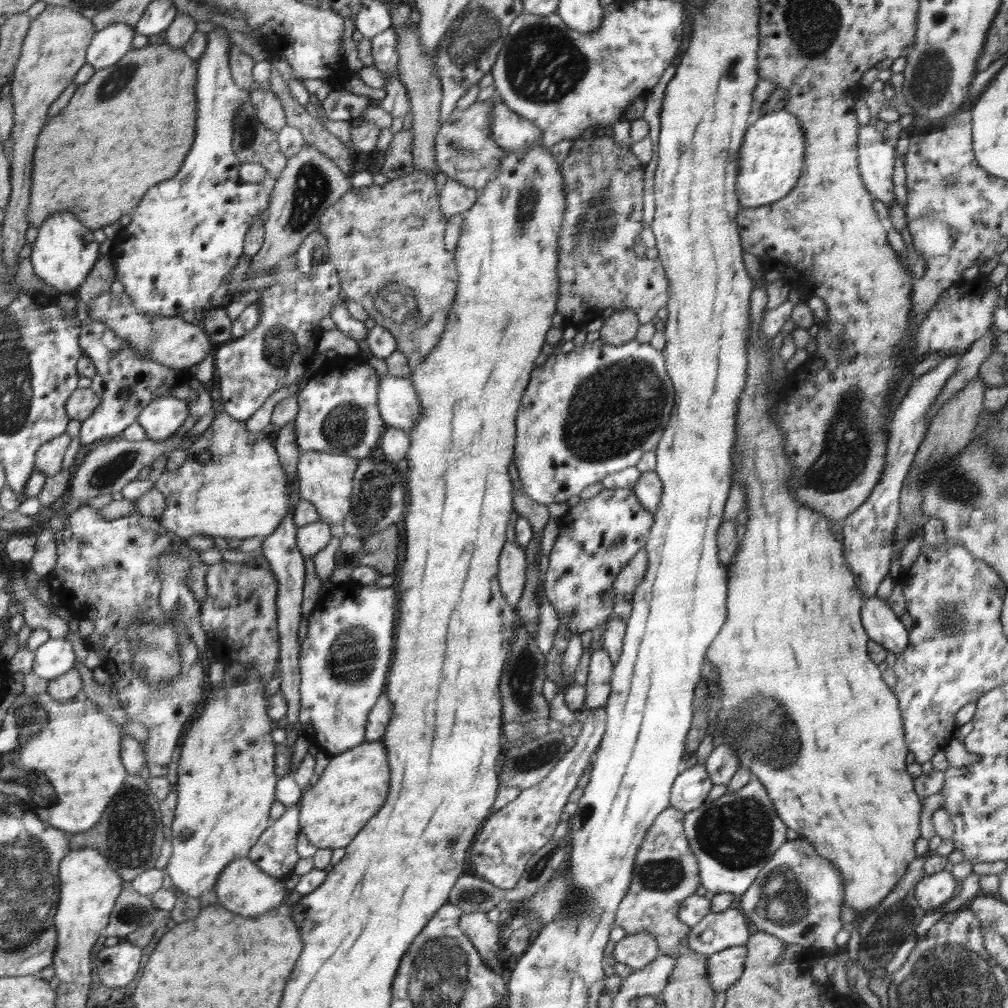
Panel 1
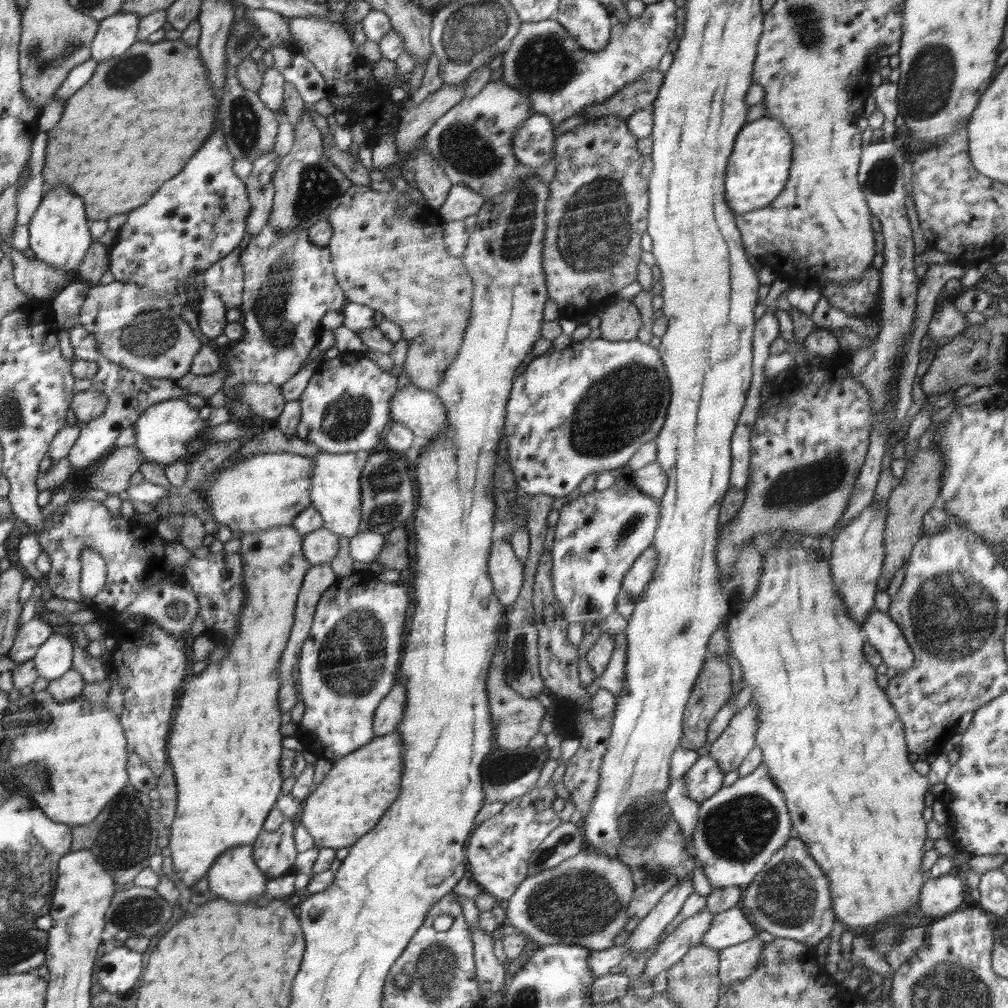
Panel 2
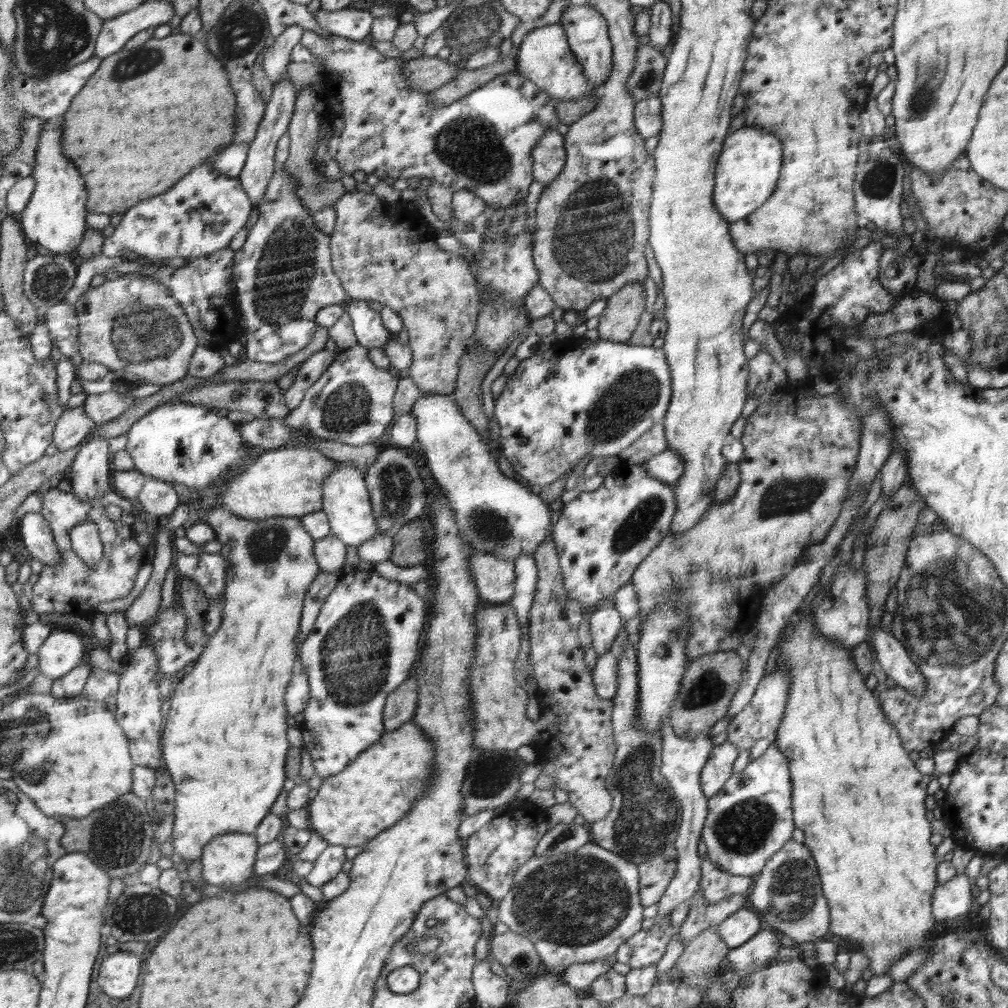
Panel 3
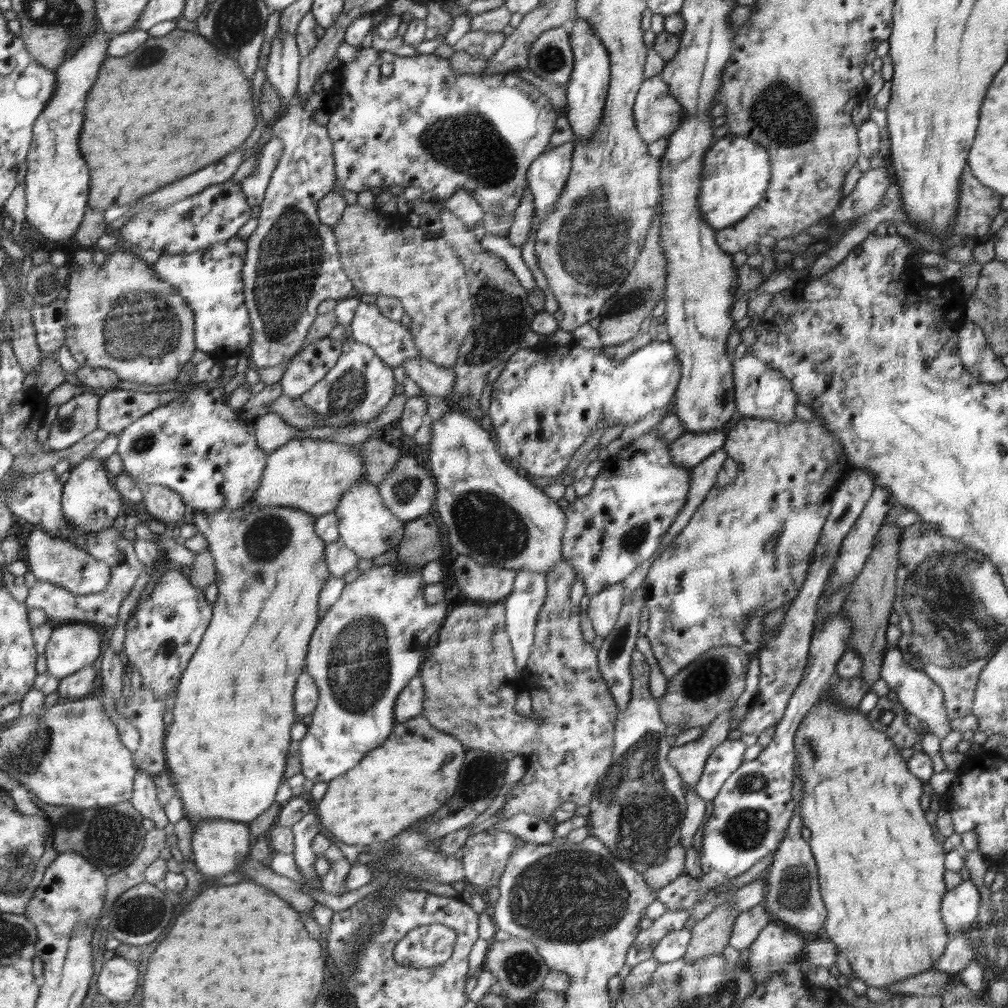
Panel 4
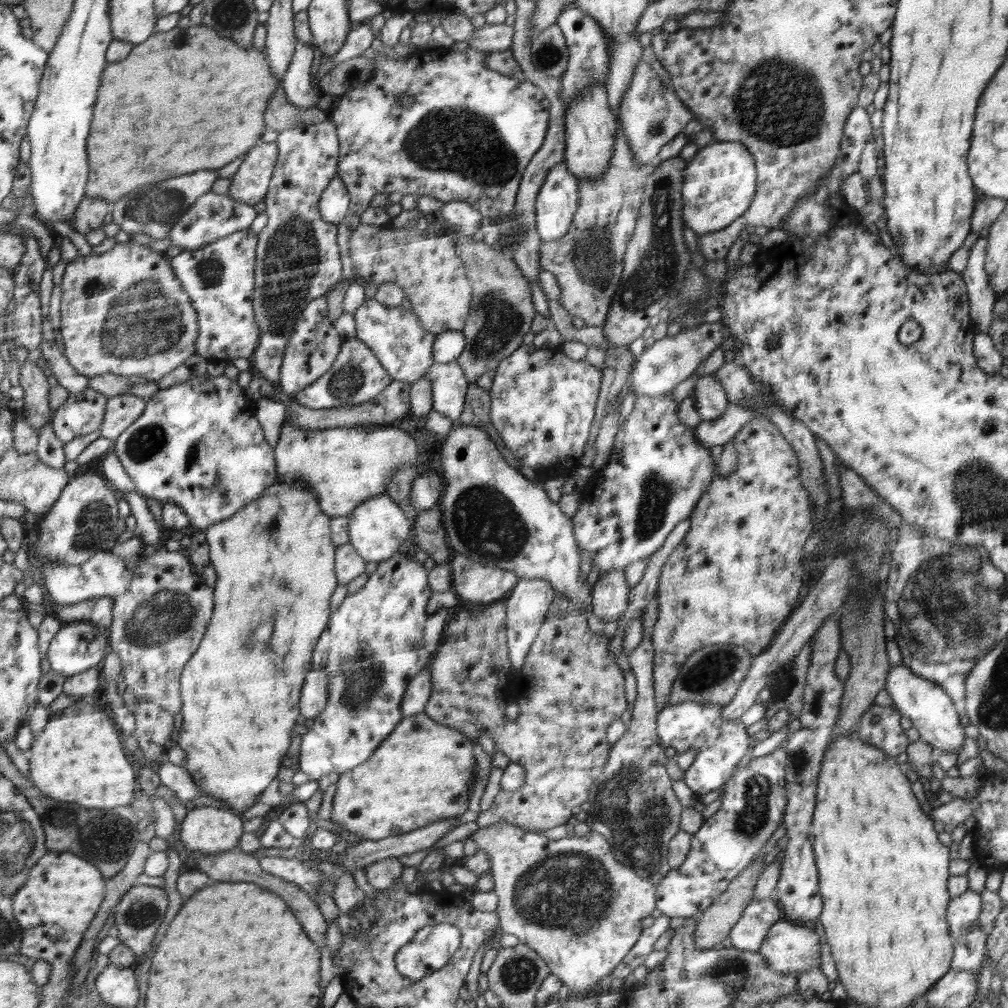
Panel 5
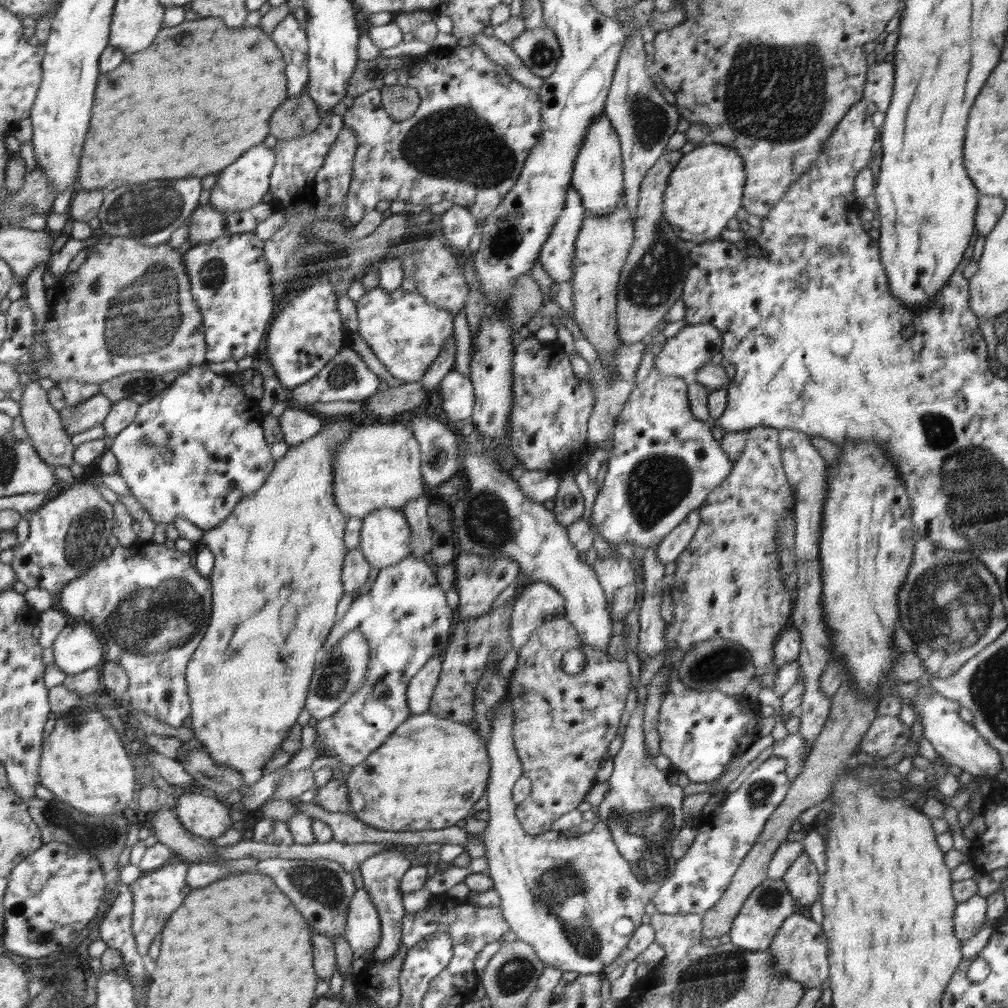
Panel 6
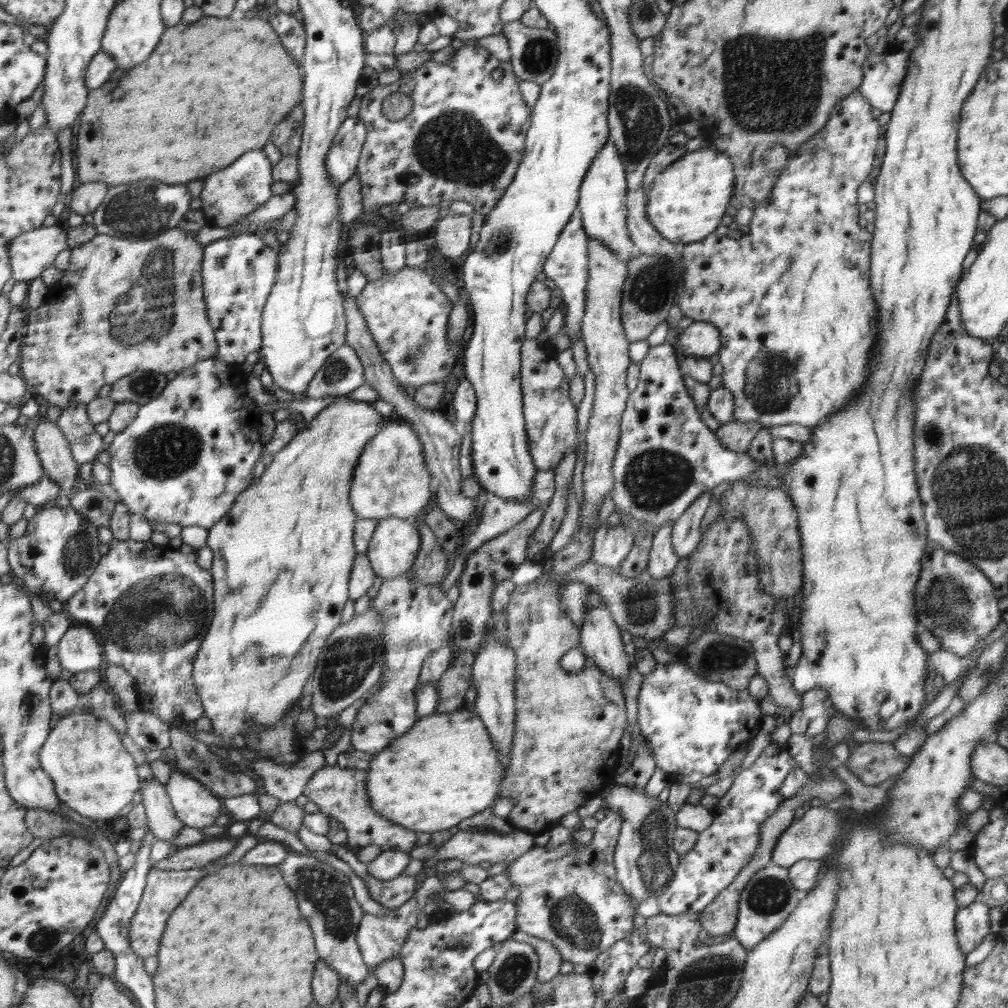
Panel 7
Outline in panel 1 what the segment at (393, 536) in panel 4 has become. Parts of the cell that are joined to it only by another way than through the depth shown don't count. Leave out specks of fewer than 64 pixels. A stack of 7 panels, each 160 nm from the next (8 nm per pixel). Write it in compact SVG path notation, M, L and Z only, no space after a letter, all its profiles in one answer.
M301 451L297 464L298 494L316 507L320 521L328 525L343 522L351 512L355 473L359 465L360 460L344 453Z

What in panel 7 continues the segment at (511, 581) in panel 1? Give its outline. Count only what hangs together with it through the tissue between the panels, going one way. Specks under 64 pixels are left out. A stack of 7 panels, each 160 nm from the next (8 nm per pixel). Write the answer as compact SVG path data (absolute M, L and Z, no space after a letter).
M544 507L533 510L512 530L493 537L468 557L464 571L458 579L459 598L456 600L455 618L451 622L453 628L451 644L455 650L465 650L466 652L479 650L483 638L488 633L488 622L492 612L492 594L496 590L496 583L510 579L514 570L520 564L527 562L529 537L540 526L544 511Z

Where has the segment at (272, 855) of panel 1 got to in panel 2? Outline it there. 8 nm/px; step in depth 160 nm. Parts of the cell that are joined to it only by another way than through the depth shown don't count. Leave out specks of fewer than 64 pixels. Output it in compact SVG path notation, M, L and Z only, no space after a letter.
M287 818L274 832L263 831L252 843L254 859L268 878L284 875L295 863L296 850L294 831L297 819Z

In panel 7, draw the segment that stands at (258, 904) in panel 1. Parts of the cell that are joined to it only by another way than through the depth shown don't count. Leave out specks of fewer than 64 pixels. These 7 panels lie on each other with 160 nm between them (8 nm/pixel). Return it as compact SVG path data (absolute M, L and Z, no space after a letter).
M171 771L164 788L176 812L175 817L186 826L202 830L214 824L214 818L220 816L222 802L192 777Z

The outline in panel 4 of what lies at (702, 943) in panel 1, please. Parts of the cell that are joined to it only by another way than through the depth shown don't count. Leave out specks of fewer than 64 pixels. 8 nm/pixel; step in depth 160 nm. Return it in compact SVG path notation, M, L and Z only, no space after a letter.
M764 904L740 912L732 929L730 938L732 948L741 952L747 950L757 940L763 928L766 928L770 922L770 914L768 914Z

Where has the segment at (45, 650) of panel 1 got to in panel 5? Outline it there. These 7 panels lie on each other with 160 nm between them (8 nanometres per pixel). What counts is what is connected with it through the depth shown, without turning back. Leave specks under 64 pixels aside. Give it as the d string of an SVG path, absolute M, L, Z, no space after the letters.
M74 621L62 627L50 641L47 650L51 670L64 674L68 678L96 668L96 664L104 658L104 652L108 646L108 638L104 632L106 632L106 628L102 630L102 628L98 628L98 625L88 621Z

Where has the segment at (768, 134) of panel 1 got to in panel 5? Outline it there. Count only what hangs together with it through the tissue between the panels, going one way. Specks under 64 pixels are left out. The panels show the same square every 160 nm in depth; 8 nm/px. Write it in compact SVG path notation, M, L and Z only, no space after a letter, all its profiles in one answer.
M714 142L687 162L682 219L685 228L704 235L726 229L747 211L756 194L758 171L754 157L741 142Z

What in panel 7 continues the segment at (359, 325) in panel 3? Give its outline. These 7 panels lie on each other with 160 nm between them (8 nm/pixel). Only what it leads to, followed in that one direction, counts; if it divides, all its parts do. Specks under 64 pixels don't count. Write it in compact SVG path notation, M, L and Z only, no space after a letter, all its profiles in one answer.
M406 266L398 273L384 273L378 280L367 282L362 292L354 297L365 317L368 331L372 334L383 357L390 364L402 389L405 390L407 386L419 388L431 383L439 383L440 380L450 376L456 356L460 354L460 346L462 346L462 341L453 345L447 336L450 333L450 316L454 304L440 290L426 270Z

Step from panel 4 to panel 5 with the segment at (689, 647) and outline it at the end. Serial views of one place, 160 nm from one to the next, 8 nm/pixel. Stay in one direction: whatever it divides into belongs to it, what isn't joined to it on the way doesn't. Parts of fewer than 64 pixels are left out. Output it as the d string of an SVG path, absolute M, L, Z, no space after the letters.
M766 418L752 420L748 425L743 426L740 433L733 438L736 450L738 451L738 462L736 470L732 474L726 476L716 476L711 482L711 486L704 494L704 497L695 506L695 510L691 513L689 520L691 522L686 537L678 547L672 550L672 555L664 562L664 567L660 572L658 591L656 591L656 599L658 599L658 619L655 623L652 641L655 642L655 689L656 704L659 710L667 707L669 696L675 681L679 677L680 668L687 662L687 658L692 652L706 645L718 645L720 643L732 643L743 646L747 651L758 656L760 652L764 652L773 642L778 630L789 618L791 613L799 605L802 599L802 590L805 581L802 580L804 574L803 568L803 547L806 540L810 538L813 524L813 508L809 502L809 492L801 485L799 476L799 462L792 446L786 442L783 434L779 429Z

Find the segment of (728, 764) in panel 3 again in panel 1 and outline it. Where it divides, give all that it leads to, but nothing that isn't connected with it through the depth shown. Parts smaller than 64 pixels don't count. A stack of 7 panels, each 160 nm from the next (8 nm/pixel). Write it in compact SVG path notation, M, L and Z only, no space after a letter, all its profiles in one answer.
M696 764L685 768L671 788L671 807L682 810L685 814L694 808L698 809L698 806L707 801L712 788L714 782L707 773L707 767Z

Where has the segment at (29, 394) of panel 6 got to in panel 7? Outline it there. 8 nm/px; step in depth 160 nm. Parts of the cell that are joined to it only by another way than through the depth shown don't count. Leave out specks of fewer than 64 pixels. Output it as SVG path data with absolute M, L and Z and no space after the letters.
M45 416L33 429L33 439L43 470L60 486L61 494L70 497L77 489L76 477L79 465L73 459L68 439L57 424L47 420Z

